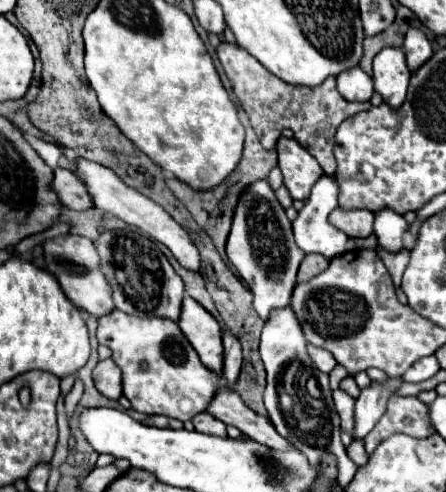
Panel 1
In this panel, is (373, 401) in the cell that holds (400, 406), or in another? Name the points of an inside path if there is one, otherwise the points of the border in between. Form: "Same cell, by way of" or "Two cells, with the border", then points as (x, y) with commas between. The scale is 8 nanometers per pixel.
Two cells, with the border (364, 440), (375, 428), (382, 414), (385, 414), (387, 401), (394, 394)

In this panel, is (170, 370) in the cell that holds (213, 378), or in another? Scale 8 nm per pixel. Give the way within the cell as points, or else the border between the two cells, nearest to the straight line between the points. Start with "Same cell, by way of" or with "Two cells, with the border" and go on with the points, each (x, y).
Same cell, by way of (192, 382)

